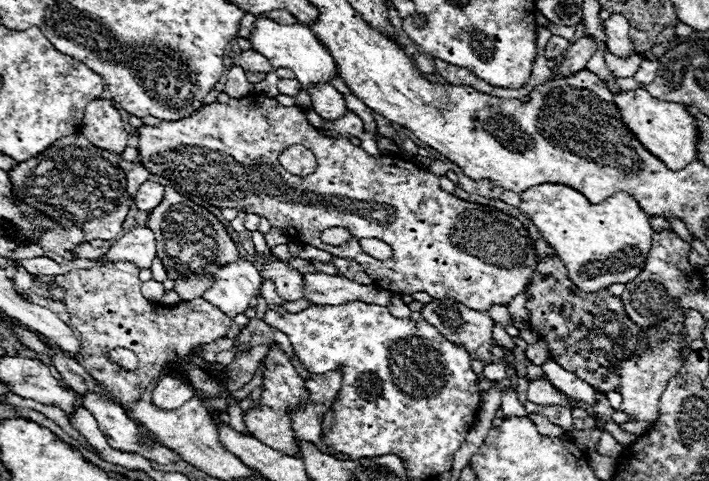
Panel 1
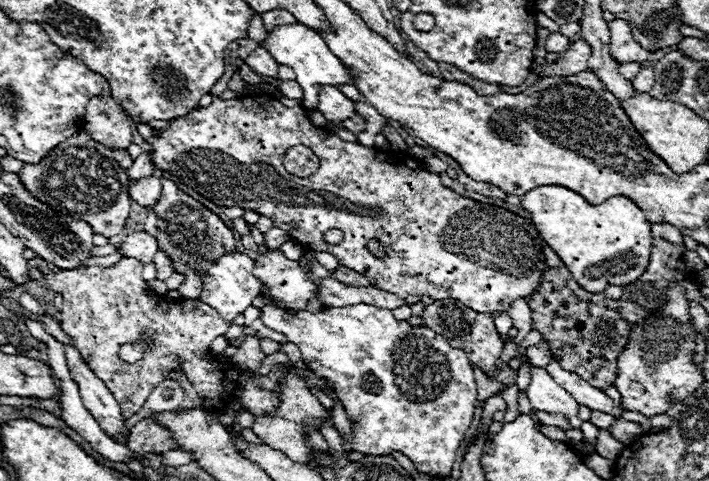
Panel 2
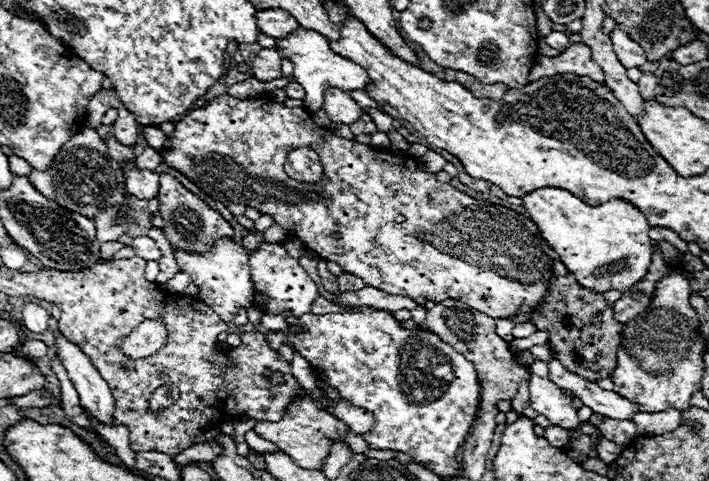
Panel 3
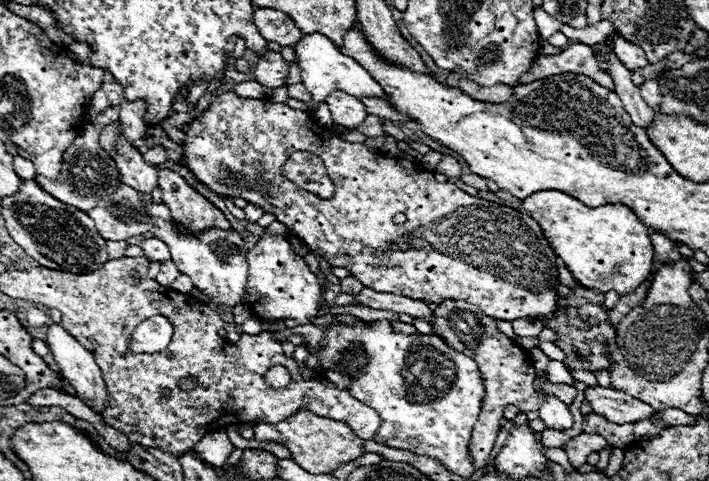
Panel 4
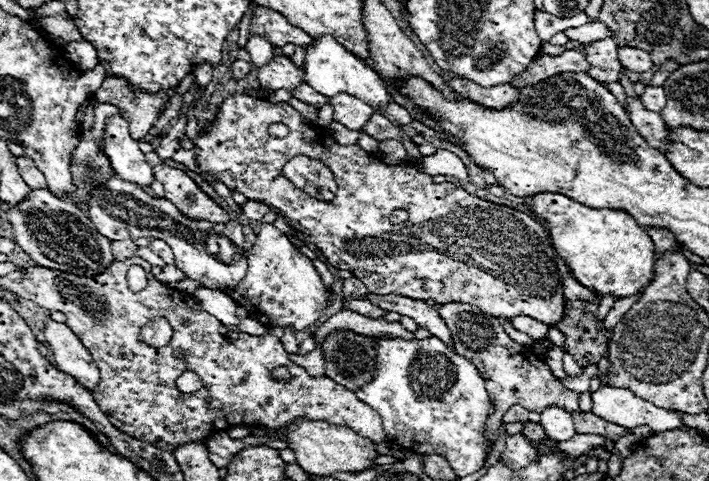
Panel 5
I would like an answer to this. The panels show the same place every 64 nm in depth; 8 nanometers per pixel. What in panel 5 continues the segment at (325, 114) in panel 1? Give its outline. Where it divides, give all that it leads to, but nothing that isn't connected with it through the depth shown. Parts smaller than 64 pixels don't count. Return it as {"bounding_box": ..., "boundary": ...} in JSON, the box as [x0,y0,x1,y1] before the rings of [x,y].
{"bounding_box":[330,94,374,132],"boundary":[[[336,94],[330,100],[330,106],[334,108],[334,120],[344,124],[348,130],[356,130],[360,132],[360,128],[364,128],[364,124],[370,120],[370,116],[374,114],[374,108],[368,106],[366,102],[348,96],[348,94]]]}

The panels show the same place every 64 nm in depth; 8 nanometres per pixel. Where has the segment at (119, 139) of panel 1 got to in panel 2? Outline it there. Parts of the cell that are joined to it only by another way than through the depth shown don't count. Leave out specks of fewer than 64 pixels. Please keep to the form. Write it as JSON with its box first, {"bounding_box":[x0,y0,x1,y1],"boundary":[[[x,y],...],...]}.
{"bounding_box":[84,94,132,148],"boundary":[[[106,94],[94,96],[88,102],[84,130],[106,148],[128,148],[132,144],[132,120],[122,106]]]}

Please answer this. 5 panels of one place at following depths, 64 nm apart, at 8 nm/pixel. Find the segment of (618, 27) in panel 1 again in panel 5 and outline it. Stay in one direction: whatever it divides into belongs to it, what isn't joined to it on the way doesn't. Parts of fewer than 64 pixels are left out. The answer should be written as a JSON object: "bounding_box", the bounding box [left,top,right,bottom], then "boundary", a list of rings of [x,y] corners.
{"bounding_box":[618,48,652,72],"boundary":[[[618,48],[618,60],[626,70],[632,72],[646,72],[652,70],[652,58],[648,52],[640,50],[640,48]]]}

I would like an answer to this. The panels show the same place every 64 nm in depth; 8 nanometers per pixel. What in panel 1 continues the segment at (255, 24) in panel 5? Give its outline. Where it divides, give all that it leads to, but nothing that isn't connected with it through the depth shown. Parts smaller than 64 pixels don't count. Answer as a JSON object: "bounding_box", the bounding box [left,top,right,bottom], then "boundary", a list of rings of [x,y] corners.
{"bounding_box":[266,10,298,24],"boundary":[[[272,10],[266,14],[266,18],[270,18],[272,22],[278,22],[278,24],[296,24],[298,22],[288,10]]]}

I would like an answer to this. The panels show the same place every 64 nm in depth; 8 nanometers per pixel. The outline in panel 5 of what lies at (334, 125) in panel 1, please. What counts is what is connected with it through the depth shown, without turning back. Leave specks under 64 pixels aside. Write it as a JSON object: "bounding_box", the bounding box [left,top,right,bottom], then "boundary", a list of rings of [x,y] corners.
{"bounding_box":[362,112,422,160],"boundary":[[[378,112],[368,120],[368,124],[362,128],[362,132],[368,134],[368,136],[372,136],[372,138],[378,140],[378,142],[394,138],[394,140],[398,140],[398,142],[402,142],[402,144],[406,146],[406,150],[408,150],[408,154],[410,154],[412,158],[418,160],[418,158],[422,156],[422,154],[418,152],[418,146],[404,134],[404,130],[402,130],[400,126],[394,126],[386,116],[382,116],[382,114],[378,114]]]}

